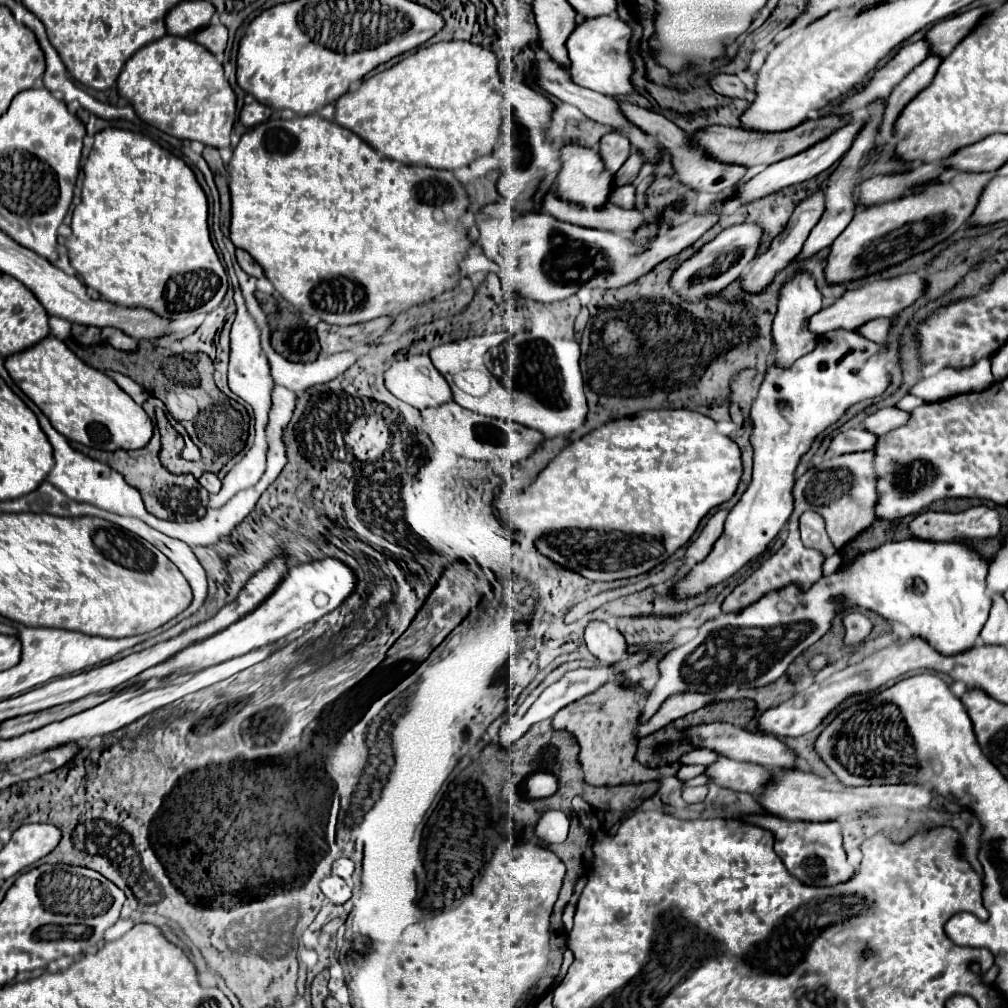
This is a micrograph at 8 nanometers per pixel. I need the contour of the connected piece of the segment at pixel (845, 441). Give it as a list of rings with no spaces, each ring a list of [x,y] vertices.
[[[852,428],[852,430],[846,430],[842,434],[838,434],[834,440],[832,440],[832,446],[830,446],[830,454],[846,454],[846,452],[860,452],[860,450],[872,450],[878,442],[878,436],[868,432],[866,428]]]

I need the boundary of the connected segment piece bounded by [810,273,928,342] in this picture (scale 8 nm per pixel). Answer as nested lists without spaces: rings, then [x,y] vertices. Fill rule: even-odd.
[[[909,273],[896,278],[888,278],[888,280],[878,280],[874,284],[866,284],[858,290],[848,290],[842,298],[838,298],[832,306],[820,310],[818,314],[812,316],[810,320],[810,330],[818,336],[834,330],[834,328],[850,328],[850,330],[860,330],[862,336],[866,336],[868,340],[874,342],[886,342],[888,332],[894,324],[894,316],[900,314],[902,310],[906,310],[908,306],[912,306],[916,300],[922,298],[922,294],[926,292],[928,282],[924,276],[920,274]],[[882,316],[890,316],[890,318],[882,318]],[[878,318],[878,320],[874,320]]]

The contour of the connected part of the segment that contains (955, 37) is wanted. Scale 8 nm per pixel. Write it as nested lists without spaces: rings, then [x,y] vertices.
[[[974,8],[936,22],[924,36],[924,40],[930,44],[930,56],[946,58],[956,48],[956,44],[970,32],[970,28],[974,28],[974,22],[984,16],[984,12],[986,8]]]

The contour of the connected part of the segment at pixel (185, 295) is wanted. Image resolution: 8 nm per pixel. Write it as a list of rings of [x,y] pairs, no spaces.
[[[104,128],[102,132],[98,132],[94,136],[94,146],[92,152],[88,156],[88,162],[84,166],[84,186],[82,186],[82,204],[74,208],[74,216],[72,216],[72,236],[68,236],[66,240],[66,248],[68,248],[68,256],[70,256],[70,264],[72,268],[82,276],[84,284],[98,290],[100,296],[104,296],[110,302],[116,302],[120,306],[142,306],[148,308],[152,312],[156,312],[162,318],[170,318],[170,320],[178,320],[178,316],[192,316],[198,312],[210,312],[214,310],[226,290],[228,290],[228,276],[224,266],[218,260],[218,254],[212,246],[210,240],[210,230],[208,230],[208,200],[206,194],[202,190],[202,186],[198,184],[194,172],[190,170],[190,166],[174,156],[170,150],[162,148],[158,142],[154,142],[152,138],[144,136],[144,134],[136,134],[130,130],[120,130],[120,128]]]

